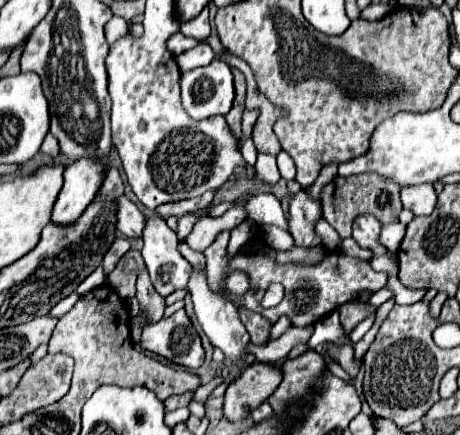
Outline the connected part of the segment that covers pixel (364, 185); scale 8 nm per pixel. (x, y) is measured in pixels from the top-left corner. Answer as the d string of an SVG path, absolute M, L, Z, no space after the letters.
M359 174L359 176L349 176L349 178L337 176L331 184L325 186L325 192L329 192L329 198L323 204L323 216L337 230L341 238L349 238L351 224L361 214L373 214L381 224L393 224L397 222L397 216L403 208L399 190L401 186L383 178L377 178L377 174Z

